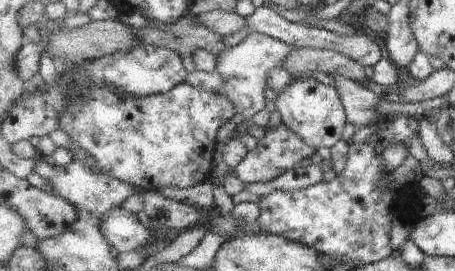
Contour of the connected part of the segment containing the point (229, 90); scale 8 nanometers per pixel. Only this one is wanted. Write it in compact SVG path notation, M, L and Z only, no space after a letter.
M253 31L239 44L229 47L229 50L225 50L219 56L219 66L215 72L195 70L189 75L186 83L229 98L236 106L237 112L243 116L244 121L250 124L253 122L254 116L259 111L265 110L265 106L267 106L265 88L268 88L267 78L269 78L271 70L283 68L283 62L293 52L293 48L294 46L289 46L279 39L271 38L271 35Z

